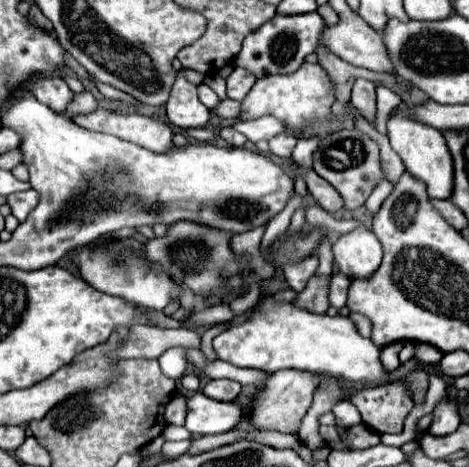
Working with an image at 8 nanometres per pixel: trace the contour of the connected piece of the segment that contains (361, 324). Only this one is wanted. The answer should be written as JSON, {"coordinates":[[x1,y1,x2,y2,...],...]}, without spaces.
{"coordinates":[[350,313,349,317,354,321,357,330,364,337,371,336,372,325,370,320,359,314,359,313]]}

